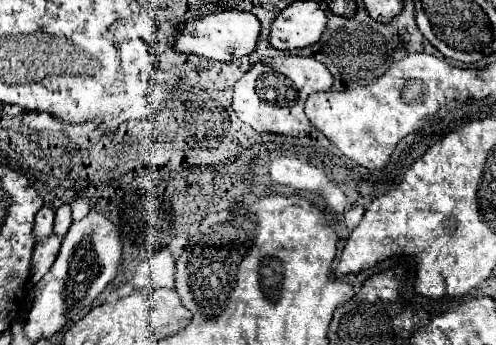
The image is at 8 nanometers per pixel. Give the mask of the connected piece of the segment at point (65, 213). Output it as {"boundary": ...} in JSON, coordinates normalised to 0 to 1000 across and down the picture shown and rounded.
{"boundary":[[[121,594],[113,612],[113,635],[109,635],[109,681],[125,687],[133,675],[133,664],[145,646],[145,606],[141,594]]]}

